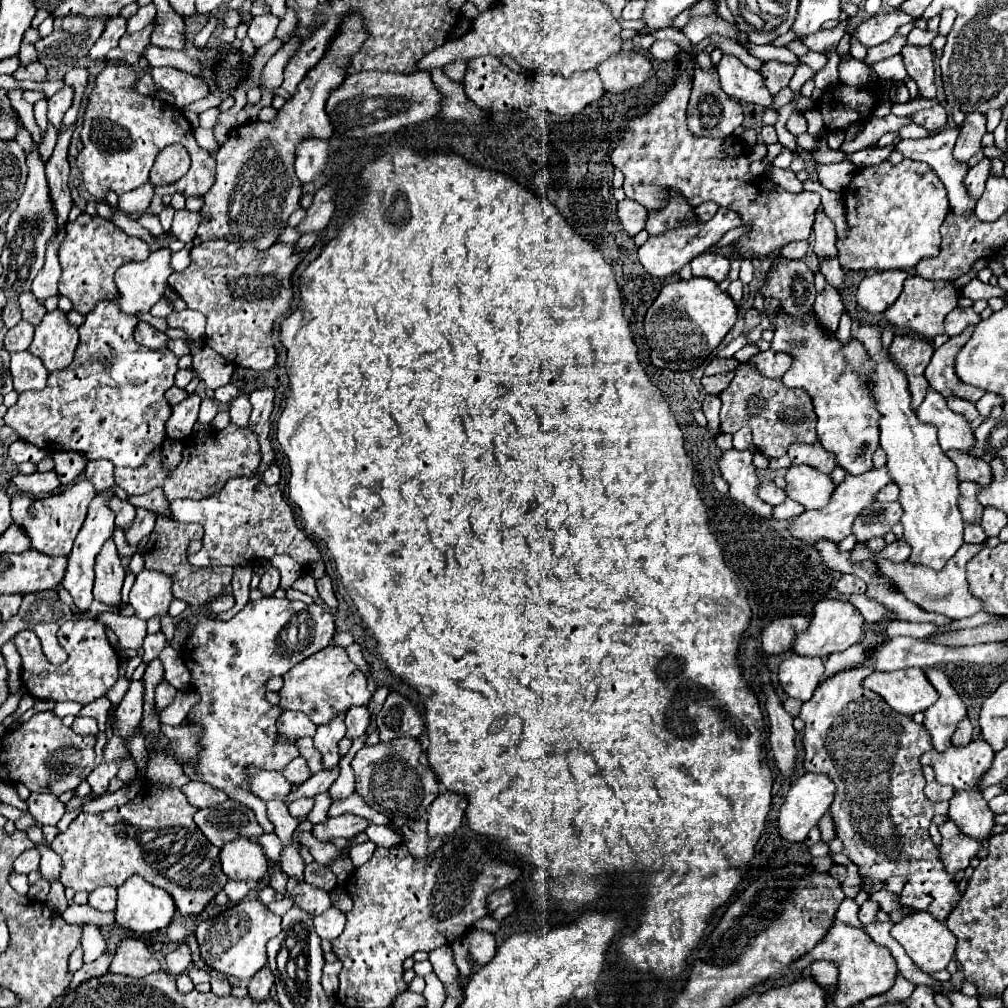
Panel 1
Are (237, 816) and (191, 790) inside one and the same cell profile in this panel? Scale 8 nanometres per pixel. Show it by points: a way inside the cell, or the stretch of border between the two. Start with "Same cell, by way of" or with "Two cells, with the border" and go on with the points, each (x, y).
Two cells, with the border (197, 809), (203, 809), (213, 807), (214, 805), (219, 805), (220, 803), (227, 801), (229, 798)

